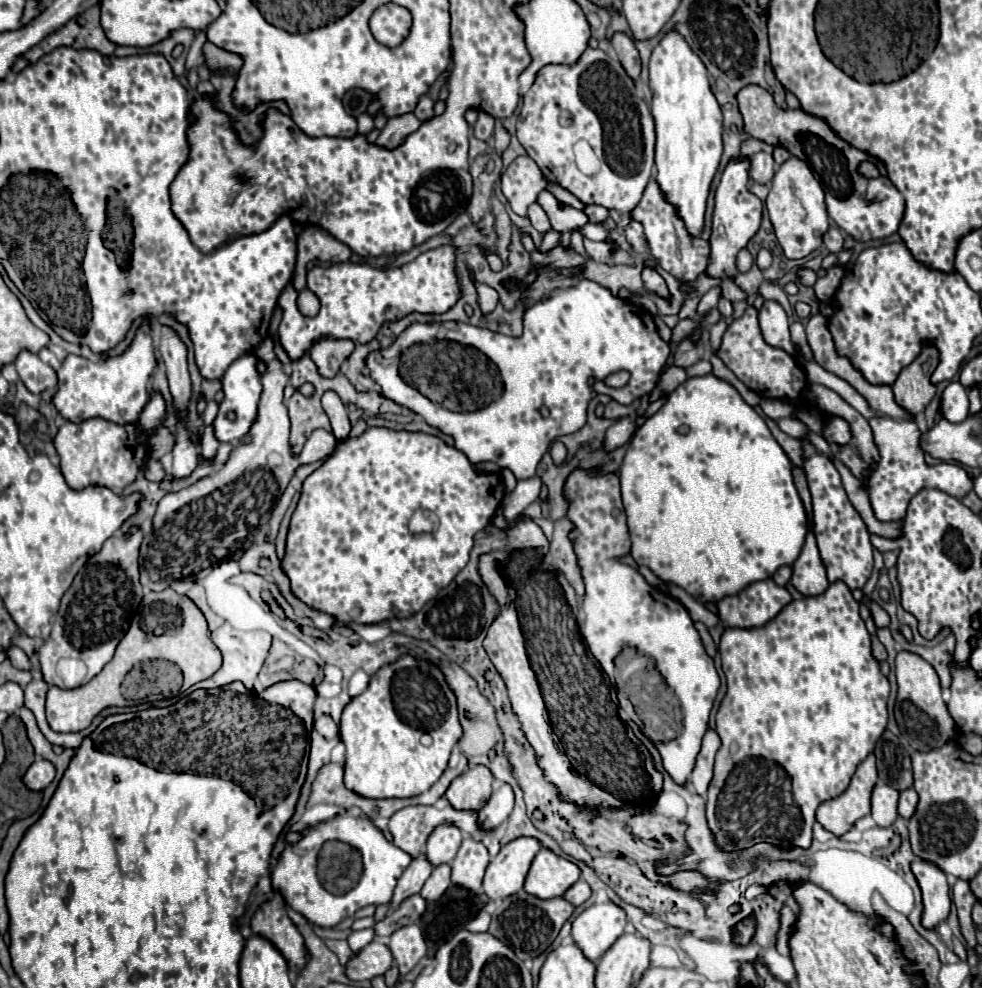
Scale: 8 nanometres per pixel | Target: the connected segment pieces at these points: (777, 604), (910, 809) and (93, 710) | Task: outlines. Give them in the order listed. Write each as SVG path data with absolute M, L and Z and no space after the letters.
M761 580L716 605L725 628L757 628L775 618L789 602L791 596L783 586L777 586L773 580Z
M909 788L909 790L905 790L905 792L901 792L901 796L899 796L899 814L905 818L905 820L909 820L911 816L913 816L913 812L915 812L915 808L917 808L917 792L913 790L913 788Z
M171 588L163 592L147 592L143 596L137 618L131 622L127 634L119 642L113 660L107 662L97 676L93 676L87 684L73 690L61 690L57 686L49 688L45 704L49 726L57 732L79 732L87 728L103 708L125 706L127 700L119 692L123 676L141 660L157 660L157 658L169 660L181 668L183 690L187 690L191 684L199 680L209 678L221 666L221 652L211 640L203 612L193 604L191 598L181 596Z

